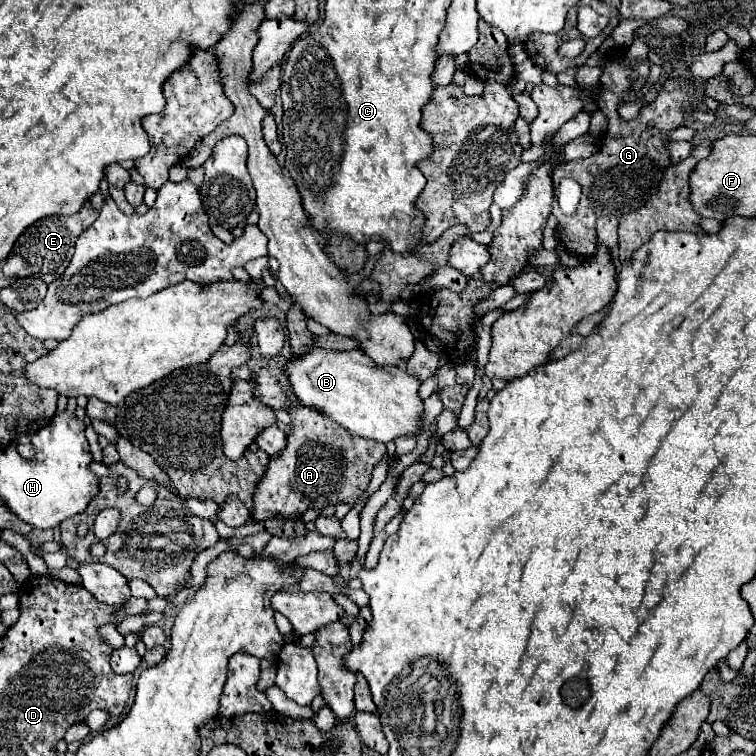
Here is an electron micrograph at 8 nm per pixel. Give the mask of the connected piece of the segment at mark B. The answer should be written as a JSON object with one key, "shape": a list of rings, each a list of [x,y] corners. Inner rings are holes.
{"shape":[[[314,347],[302,357],[286,361],[296,397],[346,427],[352,435],[390,443],[400,435],[416,435],[422,429],[424,401],[418,395],[420,379],[396,365],[376,365],[364,351],[330,351]]]}

